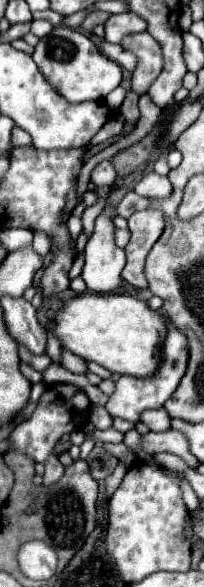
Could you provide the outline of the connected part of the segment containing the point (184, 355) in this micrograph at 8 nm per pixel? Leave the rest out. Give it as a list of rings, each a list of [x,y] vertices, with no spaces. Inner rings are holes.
[[[168,323],[168,339],[164,343],[164,353],[162,353],[162,363],[160,369],[154,377],[146,377],[146,379],[138,379],[138,377],[130,377],[130,375],[122,375],[116,381],[116,391],[114,395],[110,395],[106,409],[108,413],[115,418],[119,417],[131,422],[138,422],[142,409],[158,409],[170,399],[170,395],[176,391],[180,379],[186,373],[186,365],[188,365],[188,349],[186,349],[186,335],[182,331],[178,331],[174,325]]]

